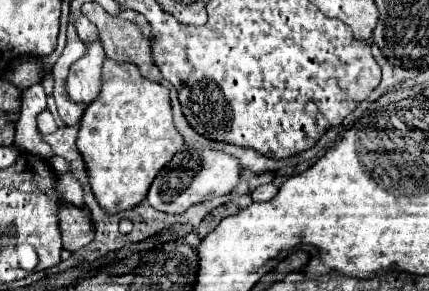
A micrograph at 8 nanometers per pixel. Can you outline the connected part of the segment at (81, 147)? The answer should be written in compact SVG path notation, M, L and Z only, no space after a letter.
M106 59L102 65L102 91L98 101L90 103L80 119L80 131L76 139L76 147L84 159L88 181L98 205L108 213L116 215L120 211L132 209L140 205L152 185L154 177L160 169L184 149L182 135L176 131L172 123L172 107L170 107L170 93L166 87L144 79L132 63L114 63Z

